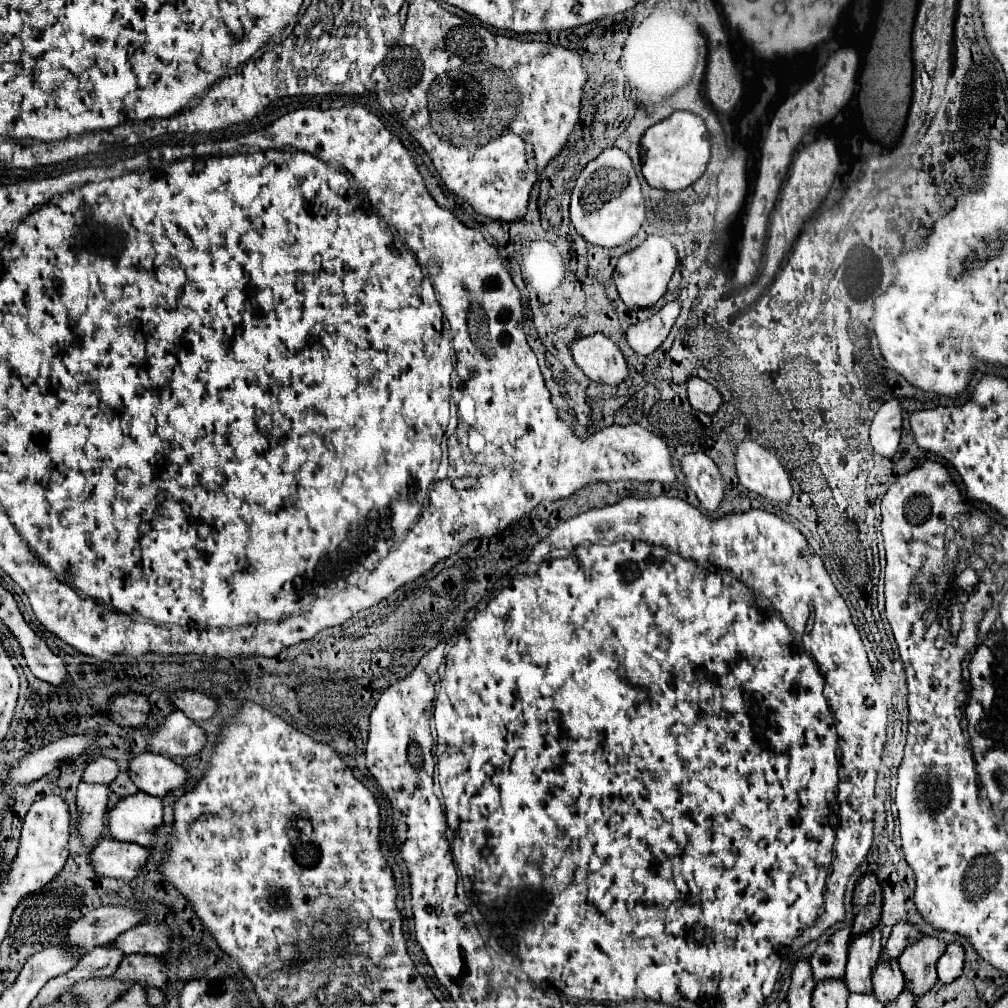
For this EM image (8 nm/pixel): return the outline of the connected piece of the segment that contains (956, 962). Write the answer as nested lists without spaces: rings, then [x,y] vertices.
[[[949,944],[947,946],[945,954],[937,962],[937,976],[939,976],[941,984],[949,984],[961,976],[963,958],[965,958],[965,954],[963,954],[961,944]]]

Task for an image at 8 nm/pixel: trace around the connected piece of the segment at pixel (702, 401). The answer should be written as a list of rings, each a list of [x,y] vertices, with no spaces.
[[[697,376],[687,378],[687,400],[693,410],[701,410],[705,414],[715,414],[721,406],[721,394],[709,382]]]

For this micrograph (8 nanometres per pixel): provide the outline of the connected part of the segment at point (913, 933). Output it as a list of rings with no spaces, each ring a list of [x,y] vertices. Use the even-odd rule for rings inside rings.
[[[899,922],[893,926],[893,932],[881,952],[881,956],[885,956],[885,960],[895,960],[901,956],[901,952],[909,946],[909,944],[915,944],[917,938],[921,938],[921,932],[911,926],[911,924],[905,924],[905,922]]]

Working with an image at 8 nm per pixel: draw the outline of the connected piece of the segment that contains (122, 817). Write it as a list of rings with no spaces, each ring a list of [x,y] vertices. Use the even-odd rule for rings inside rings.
[[[147,792],[121,798],[107,812],[107,828],[113,840],[149,846],[155,828],[161,826],[161,798]]]

